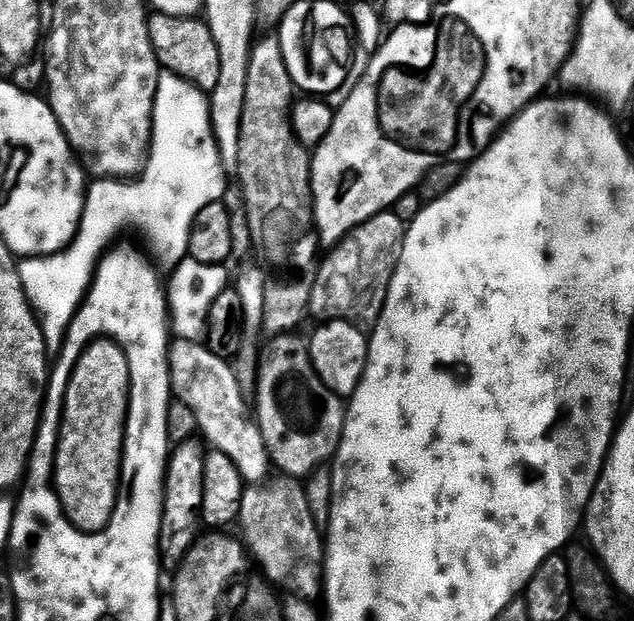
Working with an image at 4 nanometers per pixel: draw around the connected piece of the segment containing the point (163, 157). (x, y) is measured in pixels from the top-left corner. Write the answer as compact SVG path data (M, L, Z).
M163 74L157 83L151 139L139 178L94 179L85 193L81 225L69 247L53 256L31 256L18 263L17 273L25 297L41 321L46 349L57 350L65 343L65 335L69 333L77 309L85 300L97 265L120 228L134 224L149 238L156 263L162 269L176 268L189 255L195 214L199 214L203 206L222 199L225 175L227 172L213 137L213 125L209 121L206 93L181 76Z

